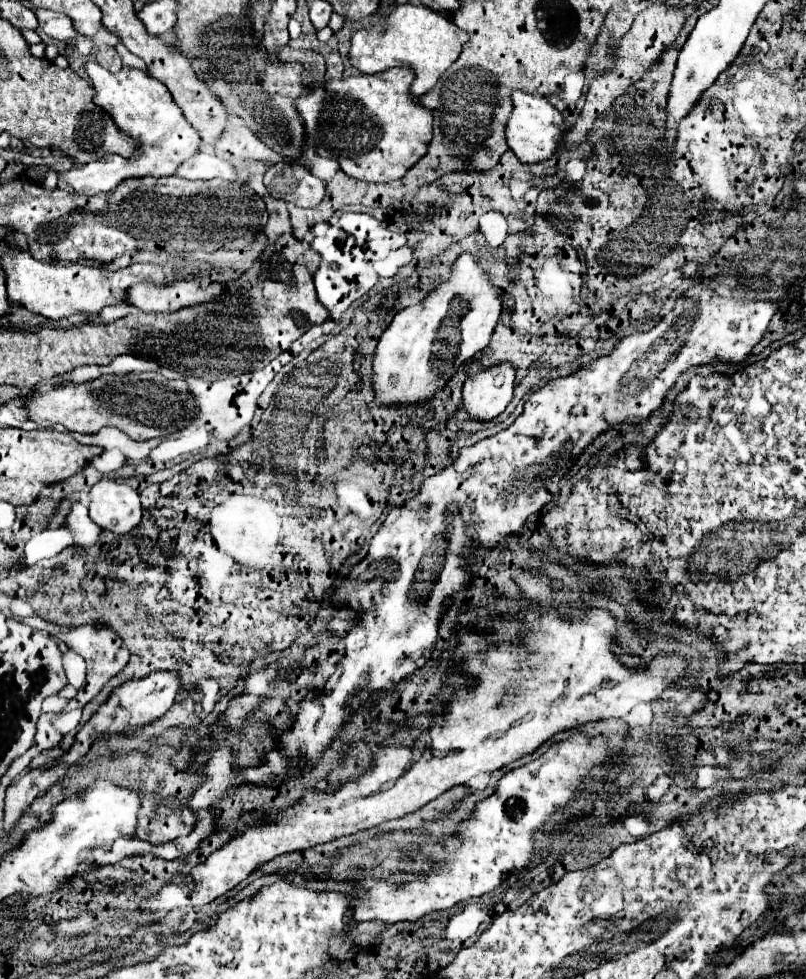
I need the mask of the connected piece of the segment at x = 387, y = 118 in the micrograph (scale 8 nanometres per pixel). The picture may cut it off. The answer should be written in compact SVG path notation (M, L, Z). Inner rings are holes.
M392 67L374 75L358 75L348 79L324 79L314 87L306 87L296 99L296 111L304 123L304 149L318 149L320 157L336 159L342 171L364 181L400 179L428 149L432 139L432 113L410 97L412 69Z

